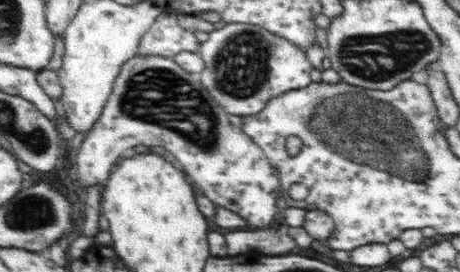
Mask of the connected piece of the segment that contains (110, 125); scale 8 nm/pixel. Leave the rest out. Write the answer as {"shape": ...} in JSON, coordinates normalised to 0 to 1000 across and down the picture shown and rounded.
{"shape":[[[298,202],[289,206],[287,217],[280,217],[280,224],[265,243],[254,294],[250,298],[241,353],[235,360],[224,397],[217,438],[207,445],[207,460],[198,467],[196,493],[187,496],[180,526],[161,555],[157,651],[170,658],[178,688],[193,688],[207,676],[222,688],[226,673],[233,673],[233,643],[241,636],[241,614],[250,607],[259,577],[265,577],[265,570],[285,570],[280,555],[298,529],[354,540],[354,548],[370,563],[372,577],[389,599],[396,625],[404,629],[404,640],[413,651],[413,665],[424,673],[424,688],[435,699],[437,713],[454,724],[467,754],[493,761],[498,776],[520,783],[524,798],[533,798],[533,827],[537,827],[537,835],[546,835],[546,842],[585,842],[585,835],[598,827],[598,813],[602,813],[598,790],[607,783],[607,706],[613,699],[602,625],[589,607],[585,581],[572,563],[567,537],[561,537],[520,463],[502,460],[502,445],[498,445],[498,430],[493,430],[493,415],[489,415],[485,393],[480,393],[476,379],[467,379],[467,364],[459,364],[454,335],[439,313],[437,276],[407,268],[407,261],[393,254],[389,239],[380,235],[374,217],[359,206]]]}

